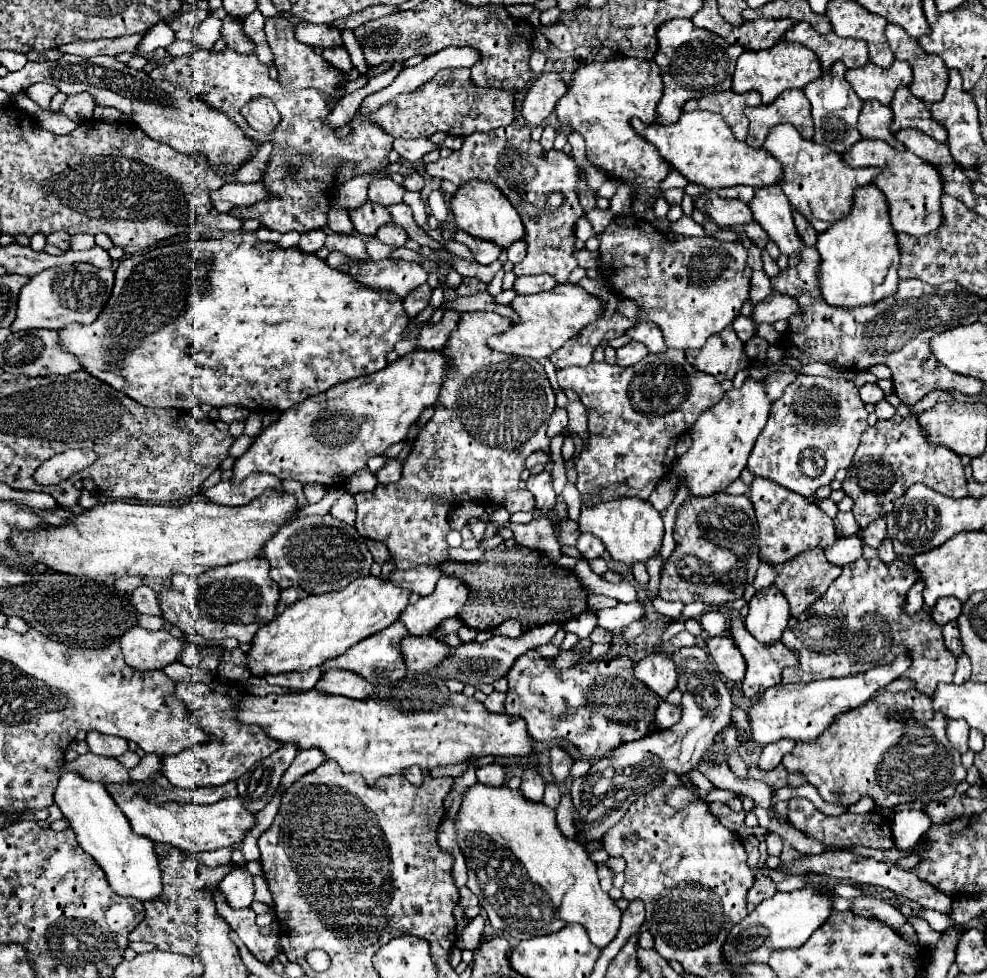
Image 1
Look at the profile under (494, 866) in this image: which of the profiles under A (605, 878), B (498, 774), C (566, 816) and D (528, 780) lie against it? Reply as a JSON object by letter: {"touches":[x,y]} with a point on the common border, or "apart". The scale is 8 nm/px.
{"A":{"touches":[599,881]},"B":{"touches":[491,785]},"C":{"touches":[560,829]},"D":{"touches":[527,799]}}

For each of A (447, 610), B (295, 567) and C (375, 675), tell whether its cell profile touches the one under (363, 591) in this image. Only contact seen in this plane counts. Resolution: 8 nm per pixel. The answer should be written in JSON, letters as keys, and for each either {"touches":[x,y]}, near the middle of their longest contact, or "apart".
{"A":{"touches":[403,610]},"B":{"touches":[339,589]},"C":{"touches":[358,642]}}

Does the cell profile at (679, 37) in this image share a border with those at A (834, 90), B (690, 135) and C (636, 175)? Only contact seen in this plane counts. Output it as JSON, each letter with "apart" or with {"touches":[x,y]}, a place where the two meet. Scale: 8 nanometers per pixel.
{"A":"apart","B":{"touches":[670,123]},"C":{"touches":[662,88]}}

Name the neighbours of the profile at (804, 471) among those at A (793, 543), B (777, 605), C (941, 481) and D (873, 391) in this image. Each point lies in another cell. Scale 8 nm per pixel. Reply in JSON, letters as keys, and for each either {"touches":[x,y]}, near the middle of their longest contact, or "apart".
{"A":{"touches":[784,487]},"B":"apart","C":{"touches":[857,447]},"D":{"touches":[861,397]}}

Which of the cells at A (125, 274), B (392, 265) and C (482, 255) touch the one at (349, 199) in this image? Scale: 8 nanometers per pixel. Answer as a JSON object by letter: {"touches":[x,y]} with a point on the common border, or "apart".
{"A":"apart","B":"apart","C":"apart"}

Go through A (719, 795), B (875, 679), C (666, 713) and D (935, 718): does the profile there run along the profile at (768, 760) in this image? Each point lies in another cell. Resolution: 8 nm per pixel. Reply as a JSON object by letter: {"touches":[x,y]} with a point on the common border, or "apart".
{"A":"apart","B":{"touches":[778,741]},"C":"apart","D":{"touches":[788,752]}}

